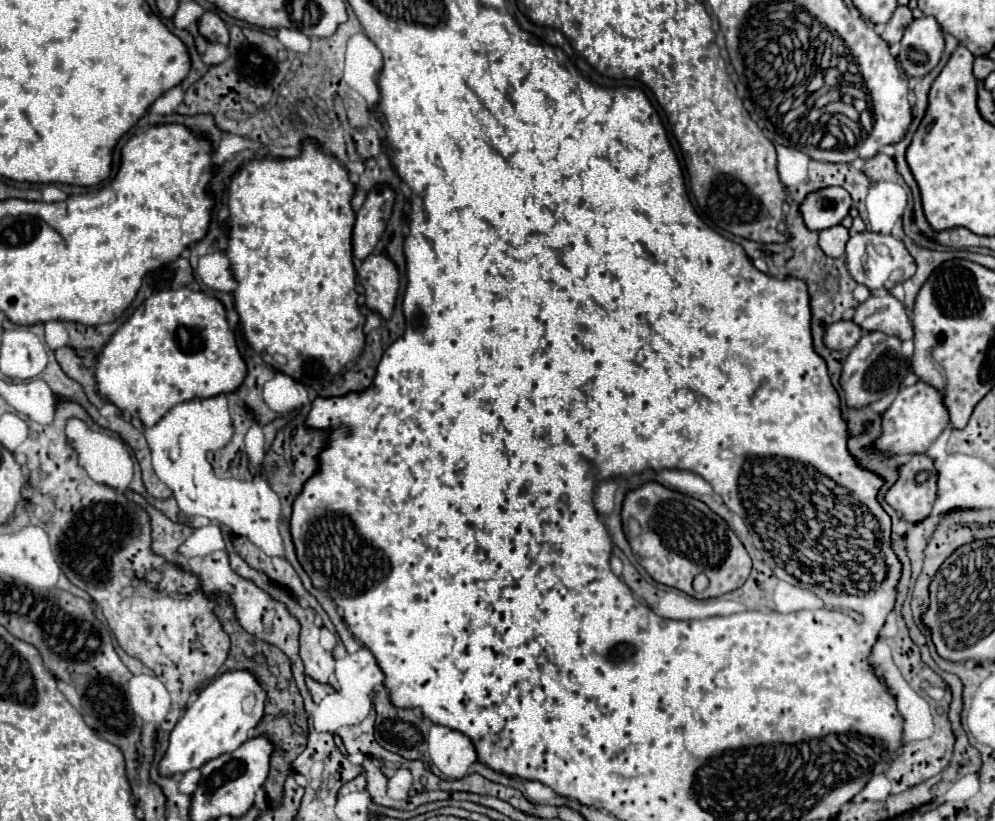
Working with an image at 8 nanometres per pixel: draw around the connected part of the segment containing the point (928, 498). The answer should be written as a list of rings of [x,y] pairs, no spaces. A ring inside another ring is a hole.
[[[914,455],[898,467],[898,481],[886,491],[886,503],[892,505],[904,521],[924,521],[936,501],[936,471],[928,455]]]

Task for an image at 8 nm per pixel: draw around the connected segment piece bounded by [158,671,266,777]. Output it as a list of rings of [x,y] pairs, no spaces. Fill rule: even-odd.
[[[232,671],[216,677],[198,693],[172,729],[170,745],[158,763],[158,773],[164,777],[184,775],[190,769],[200,769],[210,759],[238,749],[262,719],[264,699],[266,693],[250,671]]]

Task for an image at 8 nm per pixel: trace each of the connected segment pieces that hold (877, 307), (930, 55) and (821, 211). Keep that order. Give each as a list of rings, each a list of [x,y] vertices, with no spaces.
[[[890,293],[882,297],[868,297],[856,307],[852,321],[864,331],[882,331],[898,337],[900,341],[914,337],[904,305]]]
[[[934,17],[914,19],[900,41],[898,63],[908,77],[928,75],[944,51],[944,33]]]
[[[822,187],[806,195],[800,203],[800,215],[810,231],[824,231],[840,225],[852,207],[852,197],[840,187]]]

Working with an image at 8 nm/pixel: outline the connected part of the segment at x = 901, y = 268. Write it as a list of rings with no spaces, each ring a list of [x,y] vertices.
[[[878,233],[864,235],[872,235],[872,241],[866,245],[866,259],[862,263],[868,279],[866,287],[870,291],[880,291],[882,283],[888,291],[888,283],[902,283],[916,273],[916,263],[900,239]]]

